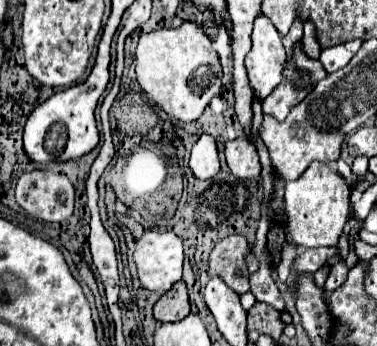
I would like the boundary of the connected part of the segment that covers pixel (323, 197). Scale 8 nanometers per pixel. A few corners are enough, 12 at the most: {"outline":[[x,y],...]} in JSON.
{"outline":[[312,163],[286,183],[286,233],[334,247],[350,217],[350,187]]}

